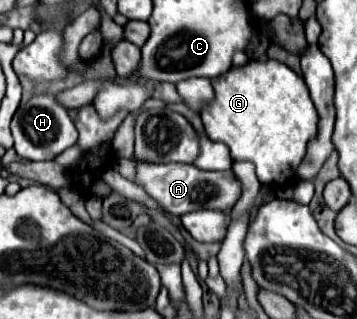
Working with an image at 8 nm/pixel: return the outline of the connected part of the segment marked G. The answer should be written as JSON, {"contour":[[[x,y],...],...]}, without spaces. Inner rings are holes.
{"contour":[[[250,59],[244,67],[232,67],[228,73],[212,79],[212,85],[216,99],[200,113],[208,137],[212,141],[226,143],[234,161],[250,161],[256,167],[256,177],[262,185],[268,185],[272,189],[288,187],[294,181],[300,163],[306,161],[308,143],[316,137],[320,121],[304,79],[280,61],[270,59],[262,63]]]}

